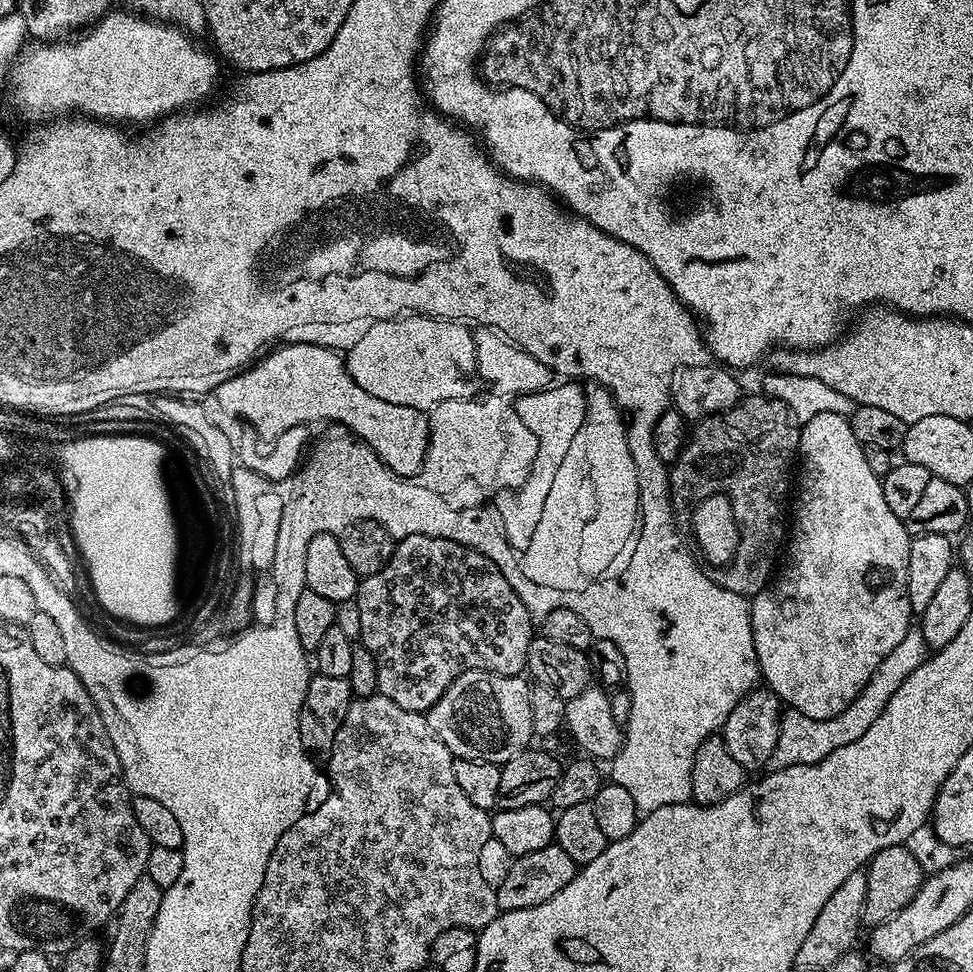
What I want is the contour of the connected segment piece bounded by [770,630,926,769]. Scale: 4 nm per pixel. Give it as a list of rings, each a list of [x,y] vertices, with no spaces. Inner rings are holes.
[[[909,630],[906,638],[902,638],[902,642],[898,642],[898,646],[894,646],[894,650],[882,658],[882,662],[878,662],[878,670],[874,670],[870,682],[860,691],[858,698],[854,698],[854,702],[842,710],[842,714],[819,720],[802,714],[796,708],[788,708],[780,718],[778,742],[772,751],[771,767],[777,769],[795,764],[816,764],[834,750],[850,746],[850,742],[858,742],[858,738],[862,738],[862,734],[866,734],[866,730],[878,722],[878,714],[886,710],[886,702],[894,698],[898,686],[902,686],[902,682],[906,682],[906,678],[910,678],[910,674],[914,674],[914,670],[918,670],[925,659],[924,639],[920,637],[919,631]]]

